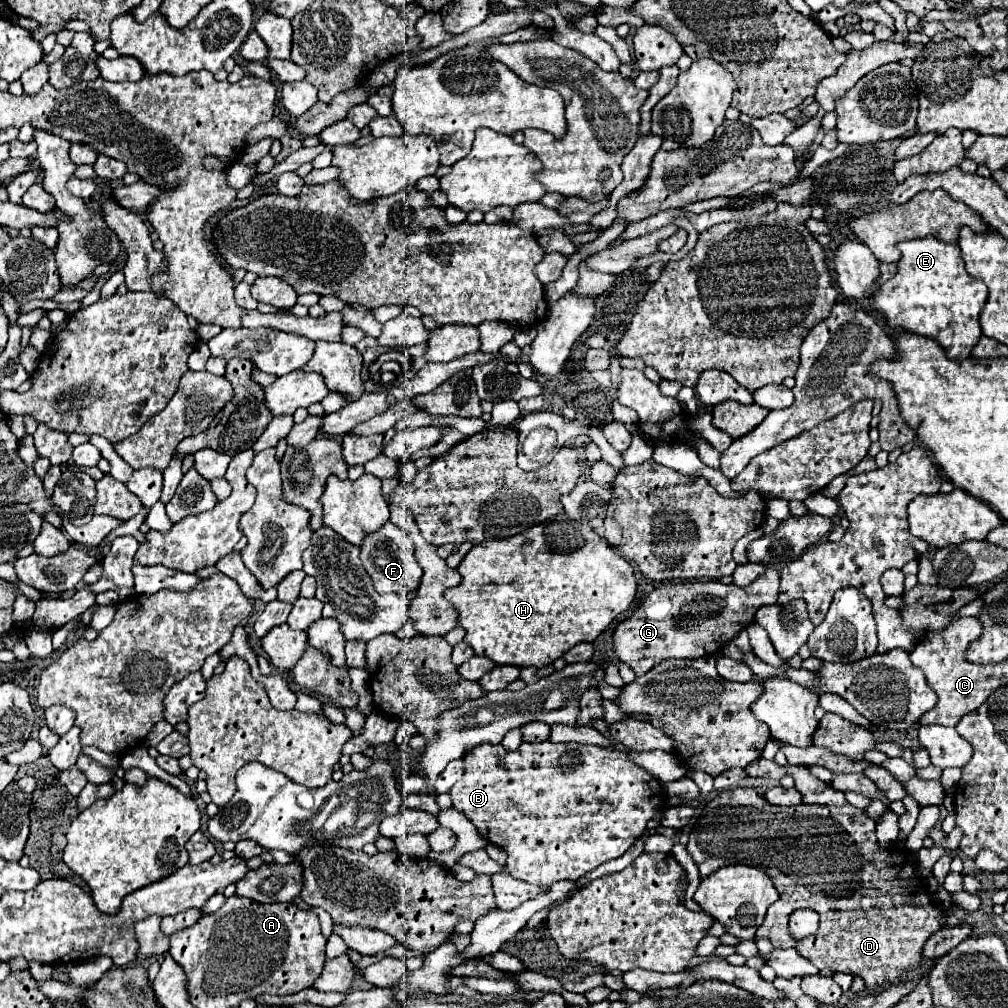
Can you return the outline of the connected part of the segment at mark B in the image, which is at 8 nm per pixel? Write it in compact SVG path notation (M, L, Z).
M522 742L520 748L514 752L504 750L502 744L498 744L498 746L482 744L464 756L464 776L462 776L462 780L458 780L452 786L450 796L452 796L454 808L460 810L476 826L476 830L480 832L480 836L486 842L496 844L496 846L506 850L506 854L508 854L506 872L510 872L518 880L524 880L530 884L546 884L546 886L560 882L560 880L578 880L580 876L594 870L596 866L600 866L612 858L622 856L640 838L640 834L646 830L646 822L652 818L654 808L658 808L666 802L666 796L664 796L660 782L652 774L642 770L640 766L632 764L628 754L624 754L620 750L608 750L602 746L590 746L590 744L578 744L578 742L568 742L568 744L552 744L552 742L528 744L528 742Z

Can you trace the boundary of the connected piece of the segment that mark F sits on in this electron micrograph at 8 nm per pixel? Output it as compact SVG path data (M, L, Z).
M388 520L380 532L372 532L366 540L360 544L360 560L368 572L368 576L374 582L376 592L398 592L402 596L408 596L412 590L418 588L422 578L422 568L414 556L414 542L398 528L392 520Z

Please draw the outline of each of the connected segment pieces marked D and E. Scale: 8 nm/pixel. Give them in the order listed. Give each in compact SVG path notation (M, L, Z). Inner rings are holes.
M766 804L764 808L704 806L692 824L686 850L688 848L702 878L730 864L748 864L764 870L772 878L780 900L768 908L766 920L758 928L756 938L768 938L774 948L796 948L800 956L808 958L820 970L830 968L834 972L860 976L864 978L866 990L870 992L880 992L894 982L902 982L902 978L910 974L918 974L922 970L922 946L936 930L942 928L942 910L926 890L926 880L922 878L922 884L916 876L916 858L912 860L908 850L904 858L904 848L898 846L880 848L874 834L874 820L852 804L844 804L840 808L818 804ZM798 908L812 908L820 914L818 932L804 938L802 942L794 942L786 926L788 916Z
M928 236L904 240L896 248L902 254L898 260L898 272L872 296L876 310L886 318L890 328L910 330L940 342L950 360L968 358L978 336L982 336L978 316L986 304L988 288L982 280L966 274L956 244L946 244Z

